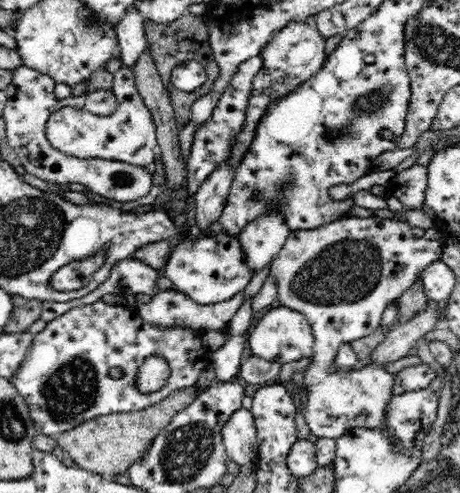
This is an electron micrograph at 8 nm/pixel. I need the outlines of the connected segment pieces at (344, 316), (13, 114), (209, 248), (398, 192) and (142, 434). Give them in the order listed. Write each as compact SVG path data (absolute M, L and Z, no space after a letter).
M349 215L315 229L290 232L282 250L270 262L269 275L274 277L278 285L276 301L280 301L281 307L301 312L314 334L312 364L304 372L303 383L308 400L302 412L312 434L336 440L352 429L386 428L386 407L393 397L396 373L388 373L385 369L337 370L335 359L344 343L366 337L382 326L381 319L387 307L396 303L401 294L417 282L423 270L438 259L440 250L437 241L416 238L413 228L398 218L361 218Z
M26 65L13 70L12 82L5 90L8 100L2 117L5 122L6 140L8 145L16 151L26 172L33 174L40 180L58 185L72 184L72 182L83 184L92 193L121 203L146 196L153 186L151 169L118 160L81 159L66 155L54 149L46 138L45 122L52 116L53 112L64 108L64 106L74 106L98 116L110 116L110 113L113 113L117 107L117 98L112 90L98 90L90 92L90 94L84 93L78 97L70 96L62 100L56 98L53 90L53 78L32 70Z
M210 235L190 241L182 238L174 245L161 272L169 278L183 295L197 304L208 306L226 302L246 289L255 270L245 261L240 241L236 235Z
M414 163L410 168L395 173L386 185L389 195L395 196L403 208L421 208L425 204L427 167Z
M192 386L174 391L158 404L139 411L97 416L73 430L56 435L54 439L63 451L70 454L76 466L109 477L122 474L147 451L154 438L170 424L172 417L194 402L199 395L195 393L195 388L196 386Z

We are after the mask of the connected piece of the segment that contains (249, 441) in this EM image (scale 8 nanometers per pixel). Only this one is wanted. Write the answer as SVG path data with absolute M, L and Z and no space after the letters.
M239 408L221 431L222 441L229 458L244 466L256 458L257 429L250 410Z

